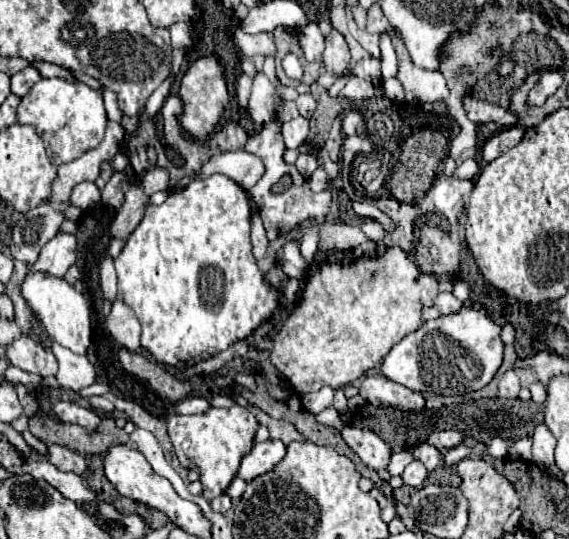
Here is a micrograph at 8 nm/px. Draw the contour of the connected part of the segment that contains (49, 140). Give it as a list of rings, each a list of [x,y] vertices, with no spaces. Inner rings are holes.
[[[40,79],[18,105],[18,123],[32,125],[46,143],[46,151],[54,165],[70,163],[86,151],[98,147],[106,129],[106,109],[102,95],[84,83],[68,83],[64,79]]]

